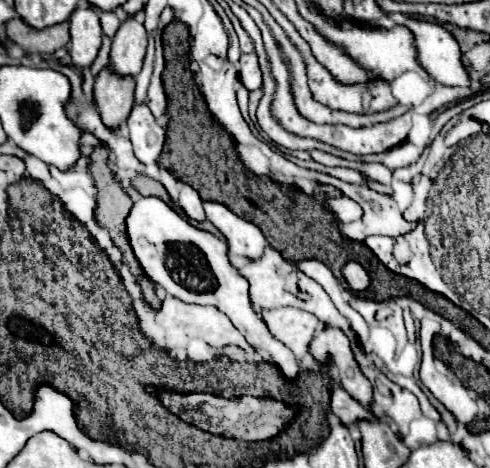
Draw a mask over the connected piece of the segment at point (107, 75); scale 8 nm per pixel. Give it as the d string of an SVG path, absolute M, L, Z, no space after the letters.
M111 68L101 70L95 78L95 106L103 124L111 130L121 128L133 108L135 80L129 76L117 76Z

